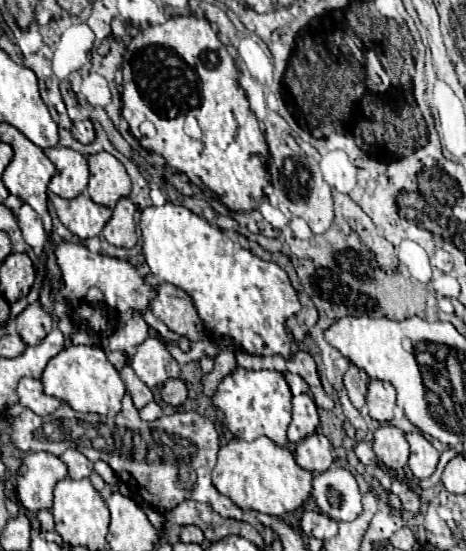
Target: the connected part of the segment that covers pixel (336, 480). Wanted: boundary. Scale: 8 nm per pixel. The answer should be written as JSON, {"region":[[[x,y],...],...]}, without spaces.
{"region":[[[326,470],[314,476],[312,486],[314,502],[318,504],[322,514],[330,516],[332,520],[350,522],[362,512],[362,492],[350,470]]]}

